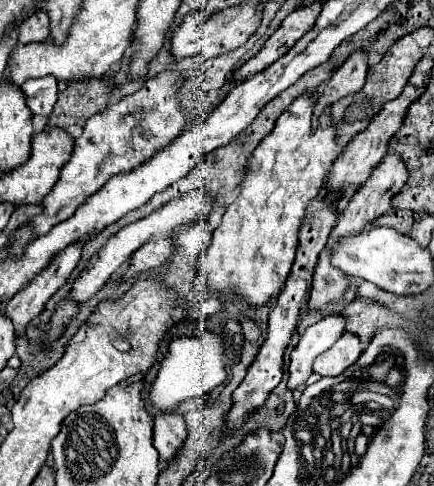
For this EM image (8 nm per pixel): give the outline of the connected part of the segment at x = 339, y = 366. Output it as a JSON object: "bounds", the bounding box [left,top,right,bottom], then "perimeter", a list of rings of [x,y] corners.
{"bounds":[313,331,363,377],"perimeter":[[[345,331],[337,343],[323,355],[319,355],[313,363],[313,371],[323,377],[341,375],[349,365],[353,365],[363,351],[363,343],[357,335]]]}

